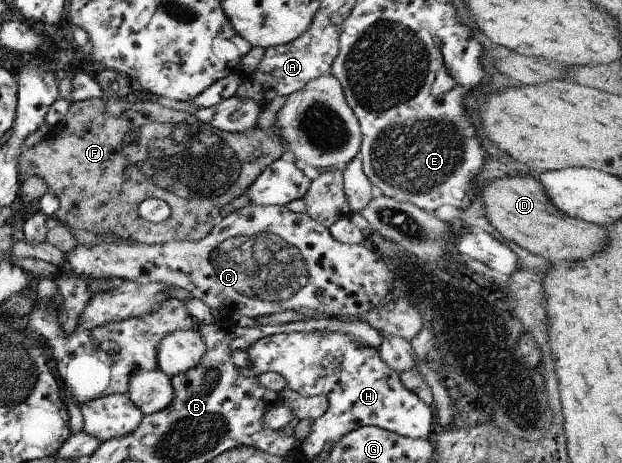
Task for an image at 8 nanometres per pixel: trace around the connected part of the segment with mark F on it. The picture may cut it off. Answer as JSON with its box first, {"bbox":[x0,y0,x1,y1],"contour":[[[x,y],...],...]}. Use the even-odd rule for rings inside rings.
{"bbox":[18,97,285,245],"contour":[[[94,97],[85,101],[72,103],[63,123],[53,129],[51,128],[49,134],[40,143],[26,148],[21,155],[21,159],[18,159],[18,172],[21,171],[24,179],[27,179],[30,175],[40,175],[46,181],[47,187],[56,195],[59,202],[58,211],[54,213],[54,217],[70,229],[90,231],[96,234],[96,236],[110,233],[110,235],[127,238],[131,241],[134,240],[144,245],[158,245],[168,241],[181,240],[199,241],[212,231],[214,225],[220,223],[220,209],[224,205],[245,194],[246,189],[252,185],[254,179],[257,179],[262,171],[266,170],[266,167],[285,157],[284,142],[271,129],[258,129],[255,127],[244,132],[226,132],[211,127],[208,123],[203,123],[188,112],[175,111],[174,109],[164,108],[152,101],[140,101],[138,99],[134,100],[134,105],[122,117],[114,117],[114,115],[106,114],[106,100],[106,98],[100,99]],[[150,197],[162,199],[170,205],[171,215],[167,222],[145,222],[140,217],[140,203]]]}

